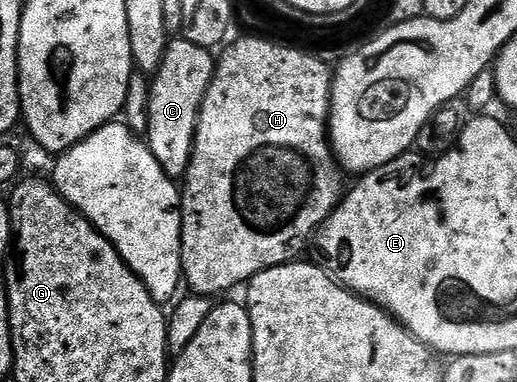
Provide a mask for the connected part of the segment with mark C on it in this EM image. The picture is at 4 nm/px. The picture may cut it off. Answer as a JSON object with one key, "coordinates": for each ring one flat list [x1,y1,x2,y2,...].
{"coordinates":[[180,35,168,40,161,67,150,82,145,140,157,163,161,163,161,171,173,179,182,178,191,162,199,108,205,99,205,91,209,91,216,64,217,57,212,50,197,47,197,43,189,43]]}

